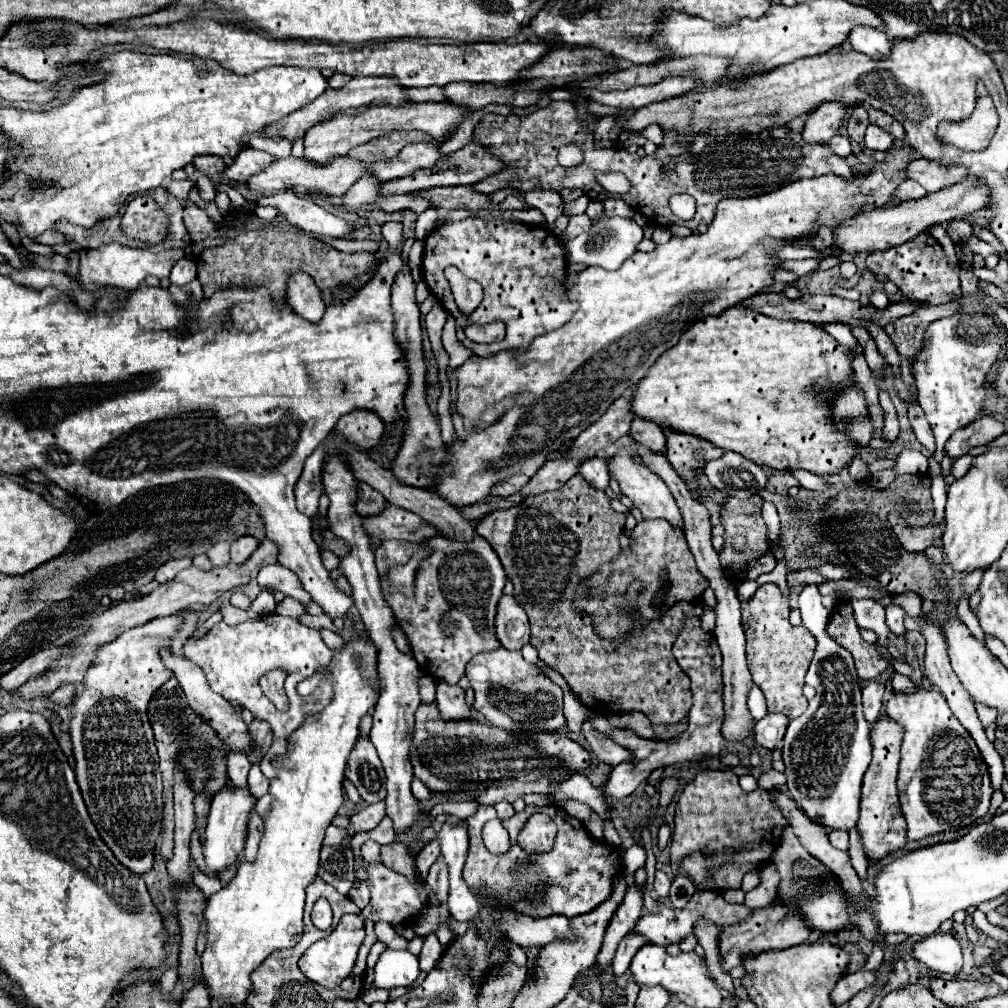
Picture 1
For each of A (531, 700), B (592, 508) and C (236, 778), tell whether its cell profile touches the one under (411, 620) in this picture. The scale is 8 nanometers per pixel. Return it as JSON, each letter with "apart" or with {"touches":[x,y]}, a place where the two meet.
{"A":{"touches":[477,654]},"B":{"touches":[490,545]},"C":"apart"}

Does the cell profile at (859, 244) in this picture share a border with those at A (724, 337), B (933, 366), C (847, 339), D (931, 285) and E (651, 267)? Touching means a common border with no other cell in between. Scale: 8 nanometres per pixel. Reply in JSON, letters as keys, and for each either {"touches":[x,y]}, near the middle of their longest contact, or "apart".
{"A":"apart","B":"apart","C":"apart","D":{"touches":[900,243]},"E":{"touches":[861,210]}}

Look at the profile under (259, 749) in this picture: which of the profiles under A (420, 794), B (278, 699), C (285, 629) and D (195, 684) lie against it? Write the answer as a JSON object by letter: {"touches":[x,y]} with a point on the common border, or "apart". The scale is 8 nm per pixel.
{"A":"apart","B":"apart","C":{"touches":[267,723]},"D":{"touches":[248,738]}}

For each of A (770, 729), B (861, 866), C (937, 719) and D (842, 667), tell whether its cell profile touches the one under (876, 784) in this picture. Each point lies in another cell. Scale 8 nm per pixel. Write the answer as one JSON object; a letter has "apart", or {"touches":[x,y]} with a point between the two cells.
{"A":"apart","B":{"touches":[861,843]},"C":{"touches":[897,772]},"D":{"touches":[863,774]}}

